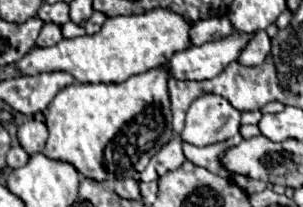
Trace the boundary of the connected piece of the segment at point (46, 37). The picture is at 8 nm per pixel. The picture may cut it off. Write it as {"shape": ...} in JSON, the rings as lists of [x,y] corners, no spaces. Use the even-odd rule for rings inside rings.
{"shape":[[[44,24],[44,28],[40,30],[40,36],[36,40],[36,46],[42,46],[42,48],[48,48],[48,46],[54,46],[62,40],[62,32],[60,32],[60,26],[56,24]]]}

